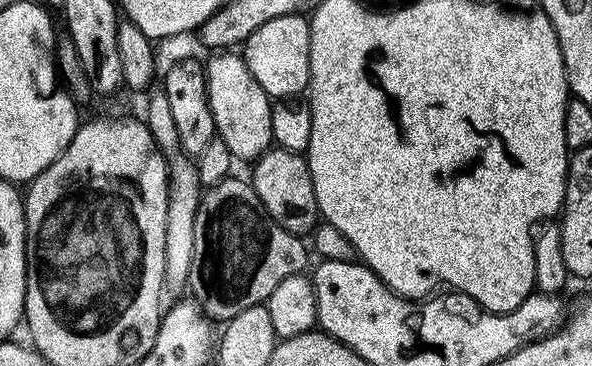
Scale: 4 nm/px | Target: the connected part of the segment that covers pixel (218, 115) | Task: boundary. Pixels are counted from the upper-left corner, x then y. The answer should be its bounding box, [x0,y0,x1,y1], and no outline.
[204,50,275,162]

